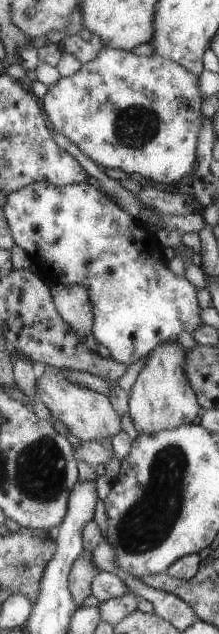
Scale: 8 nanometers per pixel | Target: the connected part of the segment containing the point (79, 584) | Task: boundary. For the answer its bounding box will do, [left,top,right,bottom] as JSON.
[70,551,99,607]

